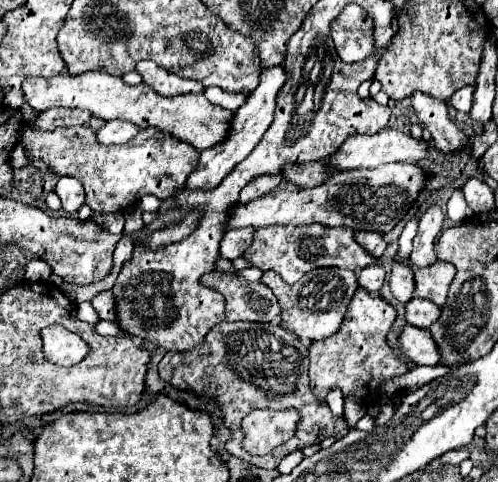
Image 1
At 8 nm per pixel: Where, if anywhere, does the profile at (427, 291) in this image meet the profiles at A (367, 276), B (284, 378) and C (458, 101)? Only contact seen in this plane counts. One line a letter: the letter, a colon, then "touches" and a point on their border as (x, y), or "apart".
A: apart
B: apart
C: apart

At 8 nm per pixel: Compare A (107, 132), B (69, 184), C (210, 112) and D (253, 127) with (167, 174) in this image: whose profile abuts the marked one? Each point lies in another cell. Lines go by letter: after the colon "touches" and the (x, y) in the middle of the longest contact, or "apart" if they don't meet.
A: touches (116, 143)
B: touches (80, 182)
C: touches (173, 135)
D: touches (193, 170)

